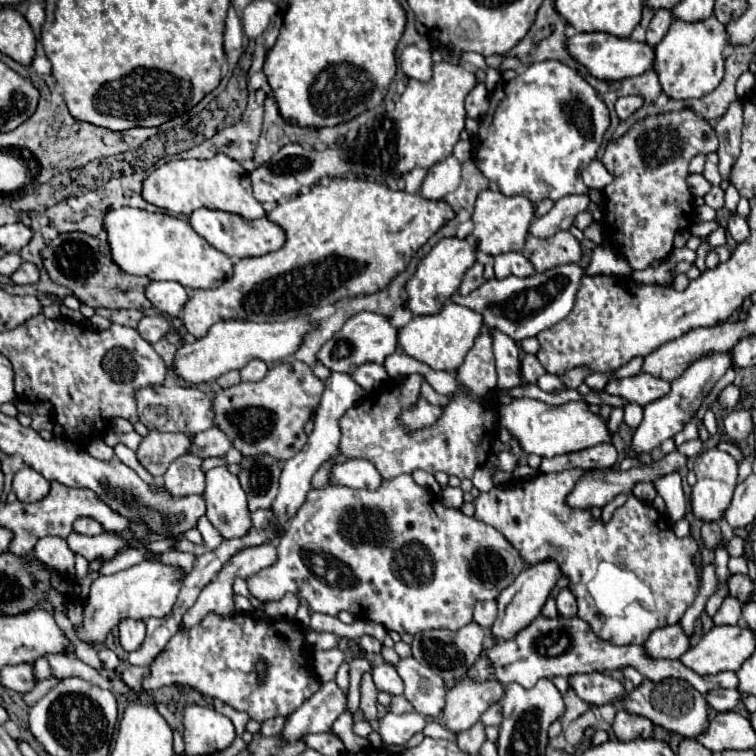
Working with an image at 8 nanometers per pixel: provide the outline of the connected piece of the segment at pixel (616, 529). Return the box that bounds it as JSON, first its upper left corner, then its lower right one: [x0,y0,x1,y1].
[473,468,701,646]

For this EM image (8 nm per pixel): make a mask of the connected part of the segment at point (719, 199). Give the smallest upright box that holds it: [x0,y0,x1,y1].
[704,186,724,210]

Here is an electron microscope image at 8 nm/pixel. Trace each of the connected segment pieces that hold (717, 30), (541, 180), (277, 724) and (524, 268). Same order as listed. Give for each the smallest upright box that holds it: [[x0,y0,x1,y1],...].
[[655,16,729,98],[475,60,609,204],[259,718,285,736],[495,252,535,278]]

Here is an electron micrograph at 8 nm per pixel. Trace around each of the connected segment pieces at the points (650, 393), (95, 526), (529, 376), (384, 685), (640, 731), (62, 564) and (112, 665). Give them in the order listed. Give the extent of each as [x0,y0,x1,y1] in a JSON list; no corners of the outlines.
[[605,374,669,406],[73,518,103,536],[521,354,545,384],[371,662,405,694],[613,712,653,740],[33,538,75,580],[99,648,121,670]]

